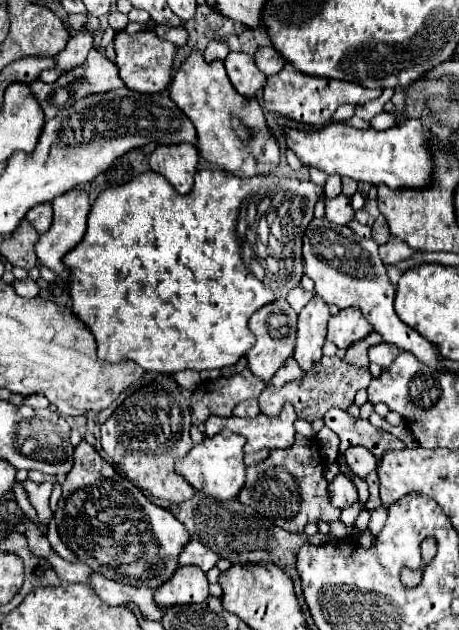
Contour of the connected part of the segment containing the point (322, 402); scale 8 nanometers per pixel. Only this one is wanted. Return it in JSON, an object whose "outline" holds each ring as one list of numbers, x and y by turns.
{"outline":[[324,356,312,370,304,372,304,378,298,378,298,380,288,382,280,390,278,388,272,388,272,386,266,388,260,394,260,398,258,398,260,400,260,410,266,416,276,416,276,414,280,414,282,406,286,402,290,402,296,408,298,418,304,418,306,422,312,422,316,418,322,418,326,414,326,410,330,410,330,408,346,410,354,402,354,394,360,388,366,388,370,382,372,382,372,374,370,374,368,368,352,366,352,364,344,362,338,356,332,356,332,358,326,358]]}

